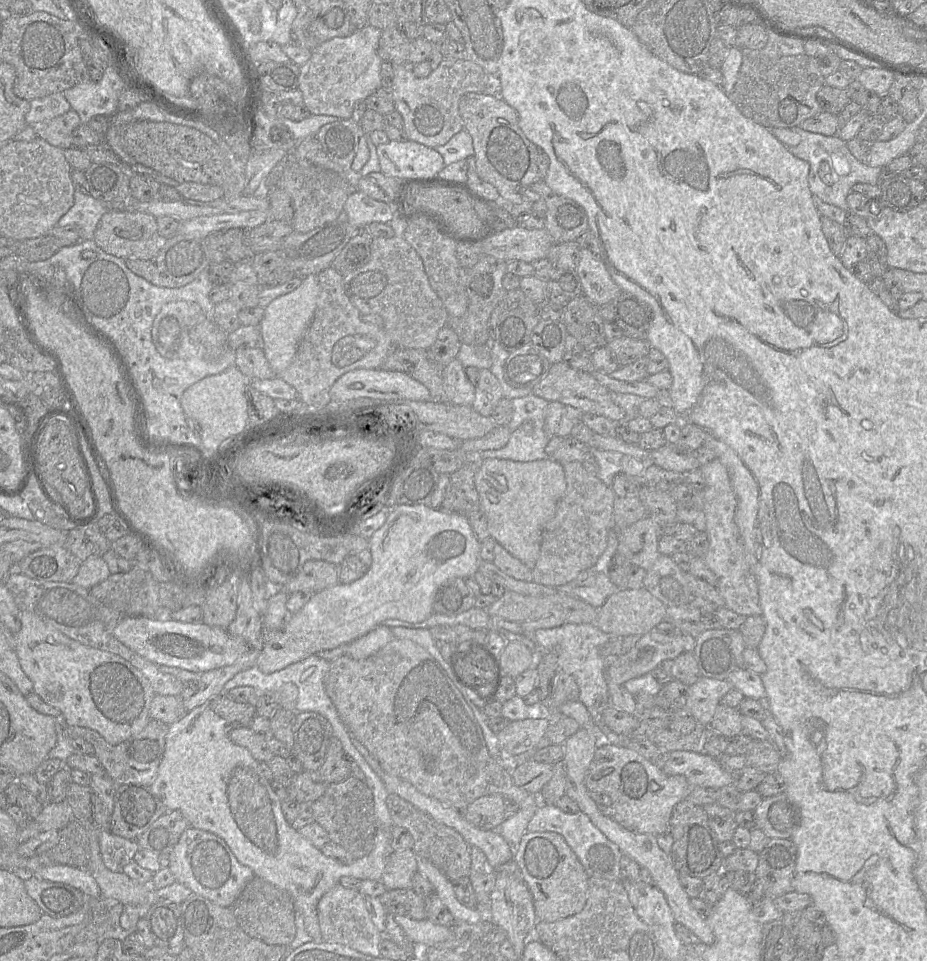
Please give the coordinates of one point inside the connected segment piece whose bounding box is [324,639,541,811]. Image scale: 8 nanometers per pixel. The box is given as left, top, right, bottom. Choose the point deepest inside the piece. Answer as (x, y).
(399, 703)

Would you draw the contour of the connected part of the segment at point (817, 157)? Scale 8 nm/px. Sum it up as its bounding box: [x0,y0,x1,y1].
[786,127,883,211]

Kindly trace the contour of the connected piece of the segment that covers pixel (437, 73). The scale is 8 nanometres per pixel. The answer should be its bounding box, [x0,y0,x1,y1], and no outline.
[391,59,490,148]

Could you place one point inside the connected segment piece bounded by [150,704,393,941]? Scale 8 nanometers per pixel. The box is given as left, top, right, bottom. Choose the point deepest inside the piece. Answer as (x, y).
(216, 784)

